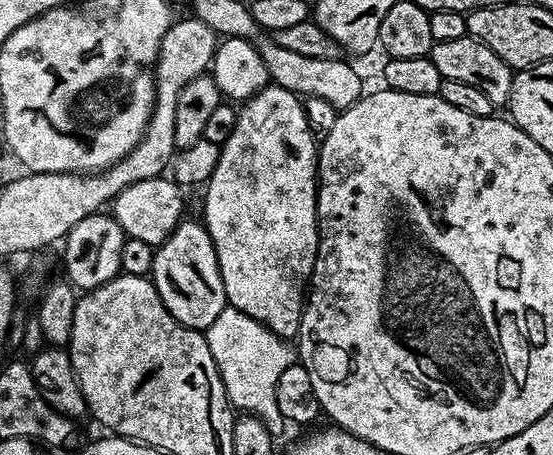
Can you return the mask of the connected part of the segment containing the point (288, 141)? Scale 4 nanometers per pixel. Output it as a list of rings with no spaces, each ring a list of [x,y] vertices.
[[[268,83],[266,88],[262,88],[260,92],[250,96],[248,100],[242,101],[238,113],[237,126],[233,126],[233,134],[229,134],[229,138],[220,147],[217,166],[213,170],[213,174],[207,179],[205,185],[207,193],[203,196],[203,216],[201,215],[201,220],[202,223],[206,224],[207,233],[213,238],[213,246],[217,250],[217,262],[221,270],[221,282],[225,286],[228,305],[241,310],[241,314],[249,314],[249,318],[261,322],[266,328],[273,330],[273,334],[277,334],[283,340],[291,342],[299,335],[305,297],[311,283],[311,271],[315,268],[315,259],[319,249],[319,215],[317,214],[319,158],[317,155],[317,136],[316,133],[311,131],[309,122],[305,118],[303,100],[296,96],[294,92],[285,90],[276,84]]]

